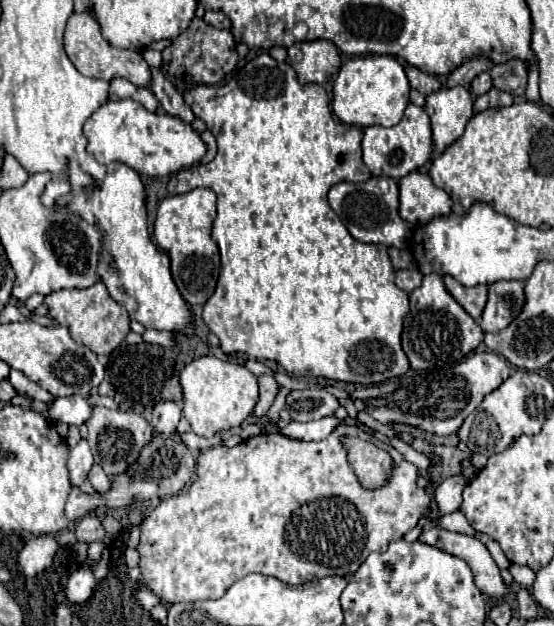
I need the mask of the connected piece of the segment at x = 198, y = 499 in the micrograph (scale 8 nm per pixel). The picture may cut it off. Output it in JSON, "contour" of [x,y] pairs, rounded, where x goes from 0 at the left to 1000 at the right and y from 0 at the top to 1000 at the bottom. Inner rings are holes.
{"contour":[[[610,679],[588,701],[581,704],[567,704],[567,708],[552,708],[552,704],[538,704],[538,701],[523,701],[509,692],[469,692],[462,698],[451,698],[448,704],[437,704],[430,708],[426,714],[408,714],[408,711],[390,711],[390,714],[379,714],[372,724],[365,724],[357,730],[357,740],[354,740],[354,756],[357,756],[357,765],[343,775],[343,781],[321,788],[321,791],[310,791],[303,797],[296,797],[278,816],[274,823],[267,823],[267,829],[260,829],[256,835],[256,858],[253,858],[253,871],[249,871],[249,883],[253,883],[253,912],[256,912],[256,922],[260,922],[260,935],[278,947],[285,950],[296,963],[339,963],[339,960],[361,960],[361,957],[397,957],[415,938],[419,931],[426,931],[430,925],[444,922],[448,915],[473,915],[473,919],[491,919],[513,931],[527,931],[527,935],[545,935],[552,928],[563,928],[563,925],[578,925],[578,922],[588,922],[588,919],[617,919],[617,922],[632,922],[643,915],[643,909],[657,899],[657,893],[671,883],[671,880],[682,880],[690,883],[697,877],[697,871],[704,864],[715,864],[715,861],[726,861],[751,835],[758,826],[769,823],[773,810],[776,810],[776,791],[758,781],[751,775],[751,765],[755,765],[755,746],[736,740],[726,724],[718,724],[708,711],[693,708],[693,704],[682,704],[668,695],[661,695],[653,685],[639,682],[639,679]],[[614,695],[646,695],[661,704],[671,704],[679,714],[690,714],[697,717],[708,730],[711,730],[711,752],[708,752],[708,765],[700,768],[697,778],[690,781],[679,781],[679,784],[664,784],[657,781],[646,765],[639,762],[639,752],[635,746],[628,743],[628,733],[625,733],[625,717],[617,714],[614,708]]]}

